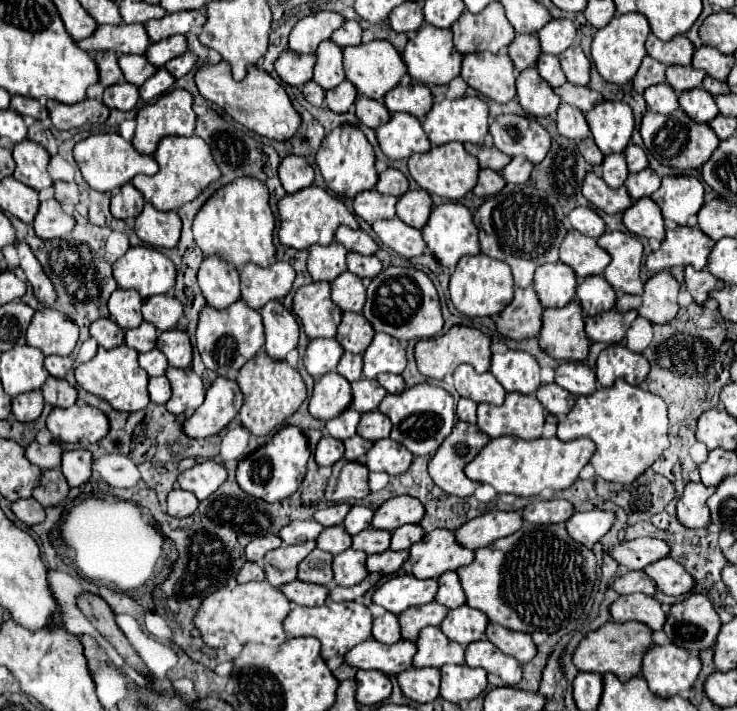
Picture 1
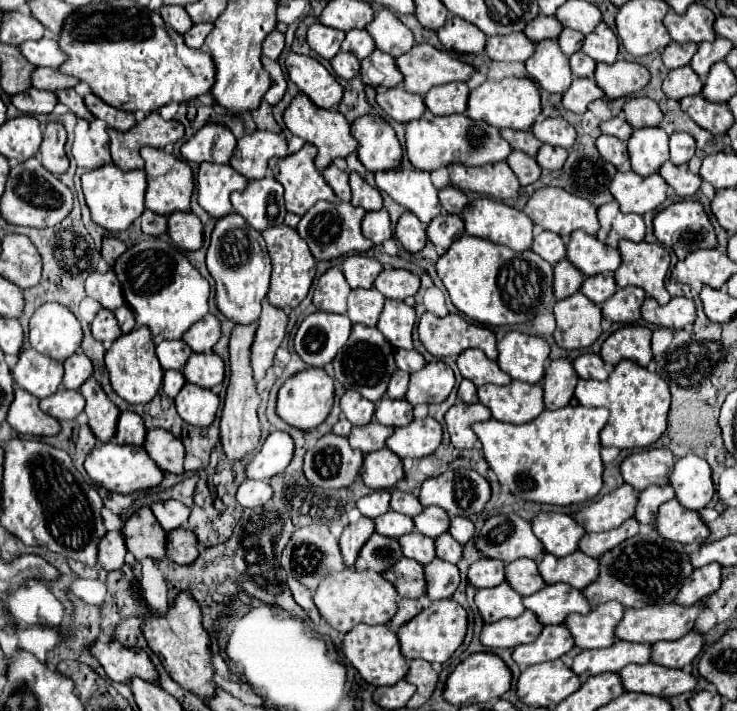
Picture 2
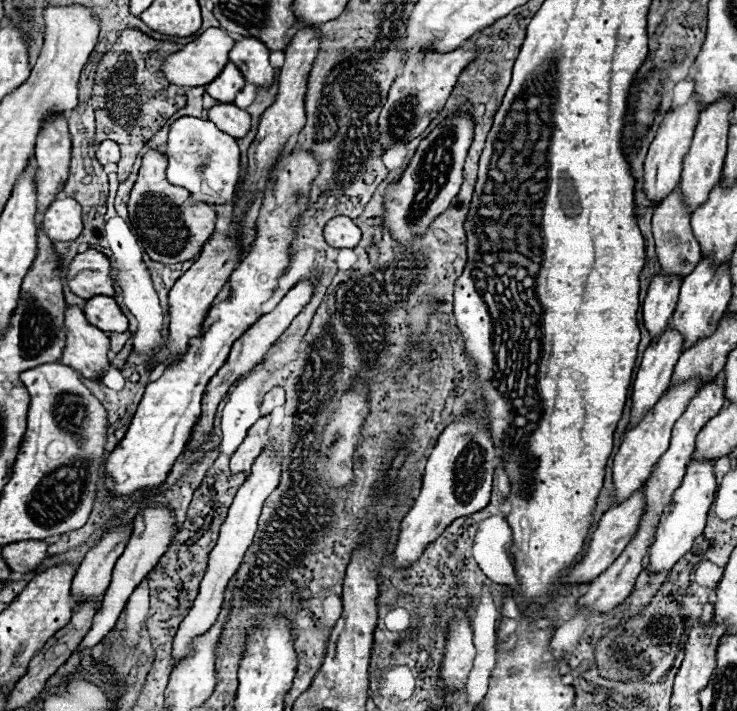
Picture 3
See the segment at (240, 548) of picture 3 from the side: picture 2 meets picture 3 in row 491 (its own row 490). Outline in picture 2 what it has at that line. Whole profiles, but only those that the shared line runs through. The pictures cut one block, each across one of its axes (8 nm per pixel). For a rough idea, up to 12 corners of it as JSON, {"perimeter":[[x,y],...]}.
{"perimeter":[[244,480],[236,498],[242,508],[258,508],[272,498],[272,486]]}

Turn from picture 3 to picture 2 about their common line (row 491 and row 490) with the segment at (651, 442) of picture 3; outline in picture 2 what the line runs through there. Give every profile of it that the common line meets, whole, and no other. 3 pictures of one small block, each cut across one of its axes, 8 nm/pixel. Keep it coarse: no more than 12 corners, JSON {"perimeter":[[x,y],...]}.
{"perimeter":[[630,484],[576,514],[586,532],[606,532],[632,518],[638,492]]}

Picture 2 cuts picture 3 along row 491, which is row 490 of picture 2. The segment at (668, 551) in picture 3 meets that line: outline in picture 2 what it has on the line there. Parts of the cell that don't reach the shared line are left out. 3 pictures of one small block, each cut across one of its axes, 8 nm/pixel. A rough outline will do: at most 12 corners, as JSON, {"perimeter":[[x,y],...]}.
{"perimeter":[[682,456],[670,476],[680,504],[704,508],[716,492],[710,464]]}

